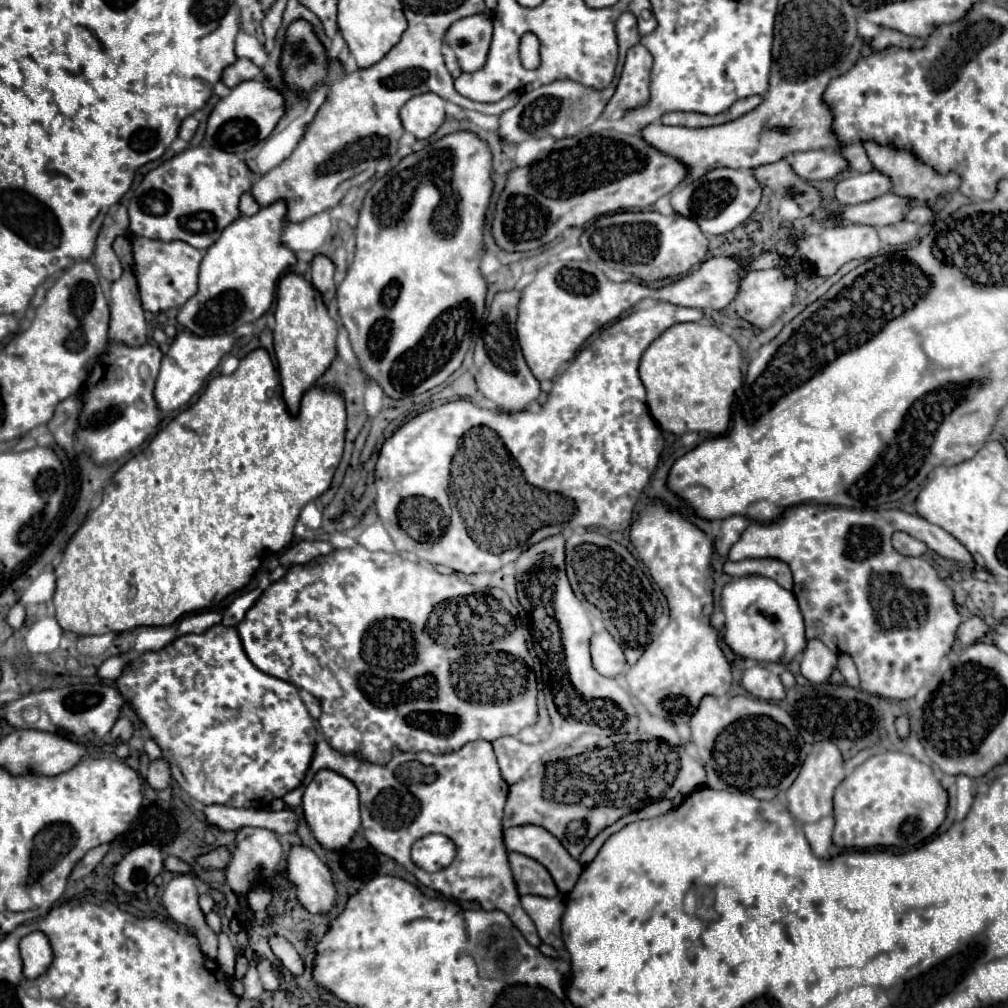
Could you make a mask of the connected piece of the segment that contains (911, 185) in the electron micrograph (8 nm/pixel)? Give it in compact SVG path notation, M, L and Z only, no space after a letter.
M864 141L864 149L868 151L872 165L892 179L894 193L898 193L902 197L910 197L916 201L930 201L944 191L956 191L960 187L960 177L956 173L940 175L934 167L922 163L916 155L912 155L912 151L906 151L906 149L900 149L894 145L880 145L876 141Z

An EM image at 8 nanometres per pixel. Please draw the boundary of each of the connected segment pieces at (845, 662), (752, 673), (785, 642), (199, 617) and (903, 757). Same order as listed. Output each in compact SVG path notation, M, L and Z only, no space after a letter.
M840 655L838 657L838 671L842 673L842 677L846 679L846 683L850 687L858 687L858 671L856 671L856 665L852 663L852 659L848 655Z
M754 665L744 671L742 687L758 699L764 701L780 701L786 697L786 689L776 673L770 673L762 665Z
M750 575L734 579L722 589L720 607L726 615L724 641L740 657L752 657L770 663L788 663L806 647L804 619L796 597L768 577Z
M206 611L206 613L194 613L194 615L188 615L184 617L180 623L178 623L178 629L176 629L176 637L180 635L188 635L188 633L204 633L208 631L208 627L214 627L216 623L220 623L222 615L218 611Z
M884 751L872 755L862 765L858 765L836 789L834 793L834 843L840 847L904 847L914 849L920 847L924 839L928 839L944 821L948 807L948 791L936 779L930 765L914 759L908 753L900 751Z

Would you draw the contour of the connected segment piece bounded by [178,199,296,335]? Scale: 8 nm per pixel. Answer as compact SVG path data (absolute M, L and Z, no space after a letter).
M278 199L272 205L260 207L252 217L238 217L222 231L202 259L198 293L180 309L180 325L194 335L224 335L248 321L256 321L268 311L274 299L276 281L296 263L294 251L280 239L286 225L286 213L286 201Z

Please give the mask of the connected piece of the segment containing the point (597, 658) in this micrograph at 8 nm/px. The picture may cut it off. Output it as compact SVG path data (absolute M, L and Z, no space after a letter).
M608 631L596 633L590 641L592 651L592 663L596 671L600 671L606 677L618 677L622 671L626 671L626 659L622 647L614 641L614 637Z

